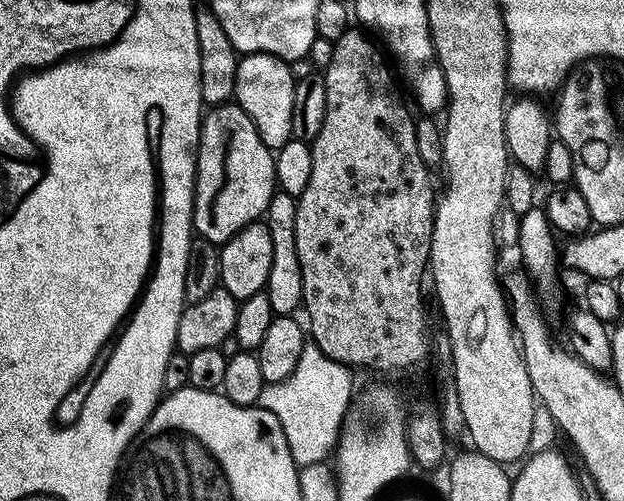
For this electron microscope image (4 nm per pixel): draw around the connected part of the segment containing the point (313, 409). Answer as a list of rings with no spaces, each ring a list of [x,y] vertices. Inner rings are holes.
[[[309,343],[291,375],[279,384],[266,385],[260,393],[258,406],[271,411],[279,419],[292,458],[299,467],[325,461],[336,448],[353,391],[350,373],[348,366],[339,364],[319,351],[317,345]]]

